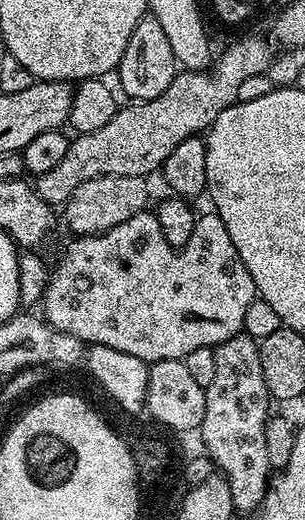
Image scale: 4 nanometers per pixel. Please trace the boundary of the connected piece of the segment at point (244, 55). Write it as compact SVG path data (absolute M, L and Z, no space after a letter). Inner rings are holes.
M244 37L241 41L234 42L221 57L219 54L209 68L203 71L177 72L170 87L166 87L166 91L162 91L162 95L149 101L128 103L125 109L124 106L117 108L114 119L110 119L110 123L106 123L106 127L98 127L98 131L93 133L81 133L73 136L68 142L66 159L62 159L62 163L58 163L58 167L39 174L35 178L34 188L37 195L47 205L60 207L70 199L70 195L74 195L76 188L82 187L82 183L86 183L90 179L99 177L147 178L148 173L154 172L155 169L157 172L163 166L164 160L168 158L170 151L174 151L174 147L178 147L178 143L182 143L187 137L195 137L211 129L212 124L218 119L218 115L222 115L222 111L226 111L236 104L239 85L245 79L250 79L250 75L268 73L273 60L272 49L262 38Z

